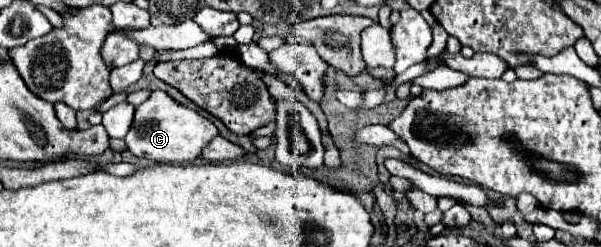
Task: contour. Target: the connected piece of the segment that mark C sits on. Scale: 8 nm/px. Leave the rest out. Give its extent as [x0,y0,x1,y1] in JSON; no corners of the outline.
[126,90,220,164]

